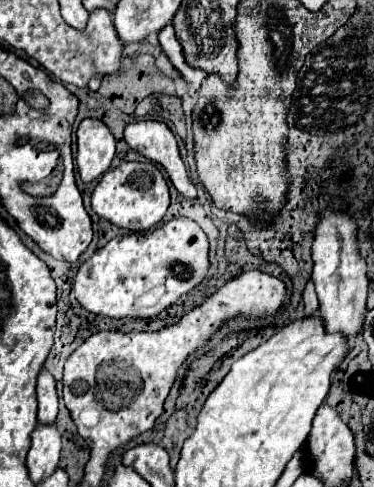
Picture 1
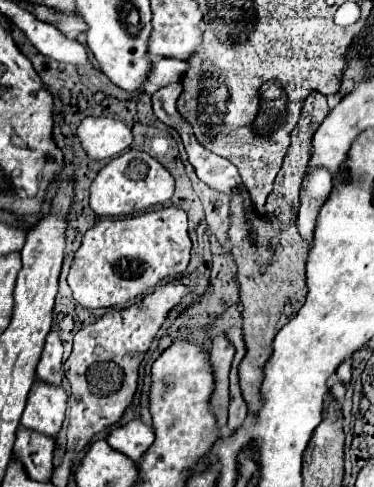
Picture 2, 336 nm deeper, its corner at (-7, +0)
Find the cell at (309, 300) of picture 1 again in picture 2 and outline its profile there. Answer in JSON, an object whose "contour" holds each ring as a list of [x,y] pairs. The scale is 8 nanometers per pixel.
{"contour":[[[316,167],[302,189],[300,211],[298,211],[298,231],[310,243],[316,227],[316,217],[320,207],[326,203],[332,189],[332,175],[324,167]]]}

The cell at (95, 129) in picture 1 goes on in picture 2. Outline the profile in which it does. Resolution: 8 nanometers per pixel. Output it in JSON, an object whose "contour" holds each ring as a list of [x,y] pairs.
{"contour":[[[86,117],[78,127],[78,137],[92,159],[116,157],[132,143],[132,131],[112,117]]]}

